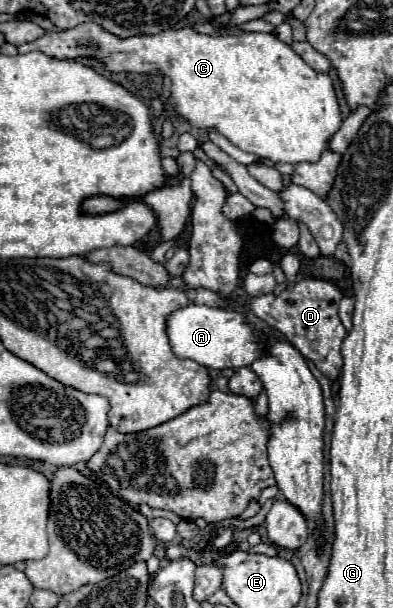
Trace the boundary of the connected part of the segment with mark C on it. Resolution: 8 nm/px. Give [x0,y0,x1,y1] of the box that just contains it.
[18,23,342,165]

